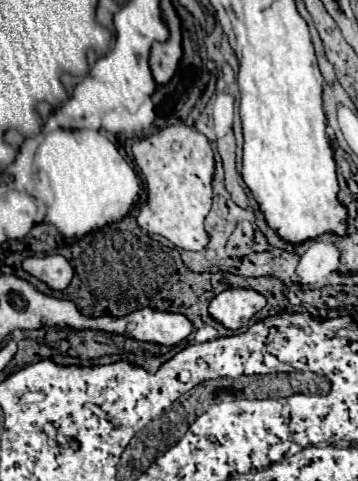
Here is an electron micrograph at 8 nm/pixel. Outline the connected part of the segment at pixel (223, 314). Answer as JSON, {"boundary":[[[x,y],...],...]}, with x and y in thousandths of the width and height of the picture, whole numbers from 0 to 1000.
{"boundary":[[[634,601],[584,630],[584,651],[634,684],[668,684],[729,647],[740,630],[740,617],[707,601]]]}

